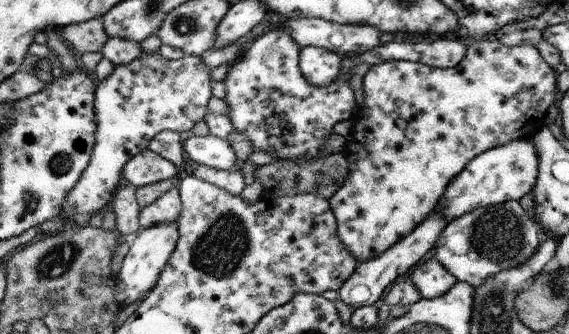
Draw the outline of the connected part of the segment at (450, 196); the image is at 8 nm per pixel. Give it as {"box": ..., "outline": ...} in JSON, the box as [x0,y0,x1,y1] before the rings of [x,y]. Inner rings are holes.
{"box":[437,140,538,222],"outline":[[[515,140],[478,155],[450,184],[437,204],[437,211],[446,222],[509,200],[520,200],[536,190],[538,159],[532,140]]]}

